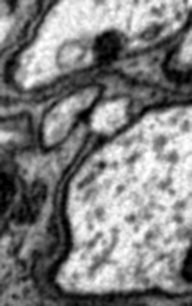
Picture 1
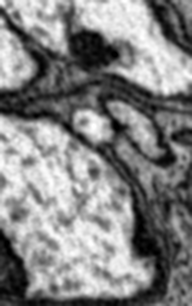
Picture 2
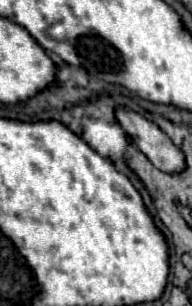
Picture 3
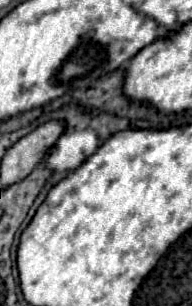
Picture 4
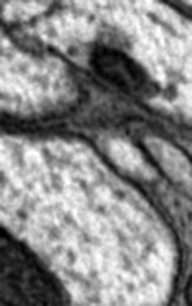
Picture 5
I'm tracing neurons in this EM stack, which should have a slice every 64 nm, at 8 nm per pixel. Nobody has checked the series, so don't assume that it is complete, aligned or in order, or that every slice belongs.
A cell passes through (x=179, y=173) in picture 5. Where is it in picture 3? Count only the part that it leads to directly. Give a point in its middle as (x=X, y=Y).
(x=147, y=138)

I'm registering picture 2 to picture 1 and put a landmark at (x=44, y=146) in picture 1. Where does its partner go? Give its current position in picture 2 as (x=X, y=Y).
(x=147, y=146)

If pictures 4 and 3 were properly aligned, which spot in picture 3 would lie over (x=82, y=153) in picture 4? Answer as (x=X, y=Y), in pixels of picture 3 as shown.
(x=109, y=153)

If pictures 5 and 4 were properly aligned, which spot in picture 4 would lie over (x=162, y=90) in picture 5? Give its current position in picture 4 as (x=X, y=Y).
(x=29, y=90)

